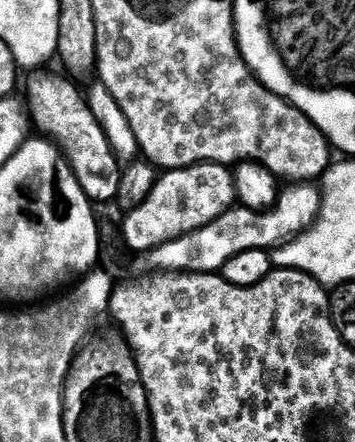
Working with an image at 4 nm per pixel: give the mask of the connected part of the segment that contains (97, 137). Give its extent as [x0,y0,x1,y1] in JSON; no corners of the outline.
[32,77,123,202]

